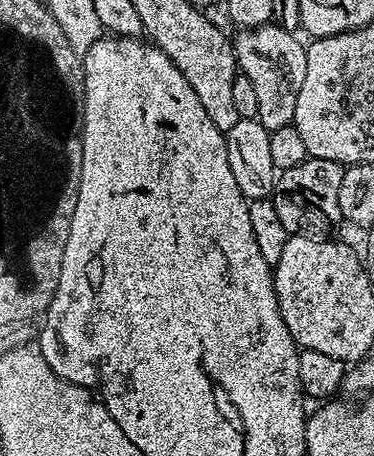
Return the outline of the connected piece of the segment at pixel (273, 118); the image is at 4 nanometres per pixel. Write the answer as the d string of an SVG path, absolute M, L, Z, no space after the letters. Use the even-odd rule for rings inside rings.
M270 21L264 23L262 27L250 27L241 29L235 35L235 54L237 56L237 70L240 74L251 81L251 86L255 88L259 104L259 113L257 114L260 121L268 131L283 129L292 124L295 117L295 104L299 101L299 88L303 86L303 77L307 74L307 53L305 52L306 44L300 43L298 37L292 31L284 31L276 23Z

